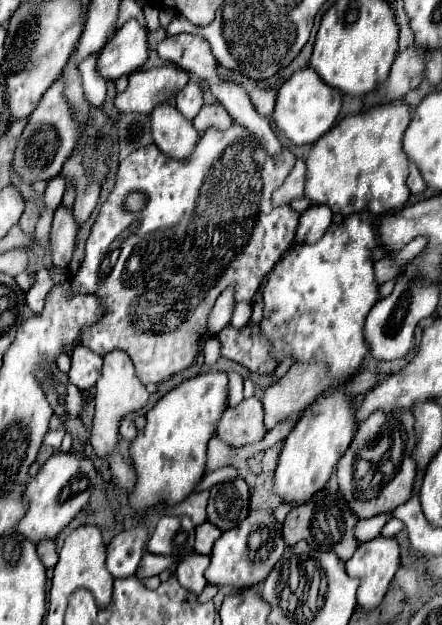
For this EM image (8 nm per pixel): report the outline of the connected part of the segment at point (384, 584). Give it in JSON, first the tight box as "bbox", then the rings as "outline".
{"bbox":[346,537,400,609],"outline":[[[376,537],[372,541],[360,543],[352,559],[346,561],[346,573],[360,579],[358,587],[358,607],[374,609],[384,599],[384,593],[394,579],[400,565],[400,547],[396,539]]]}

